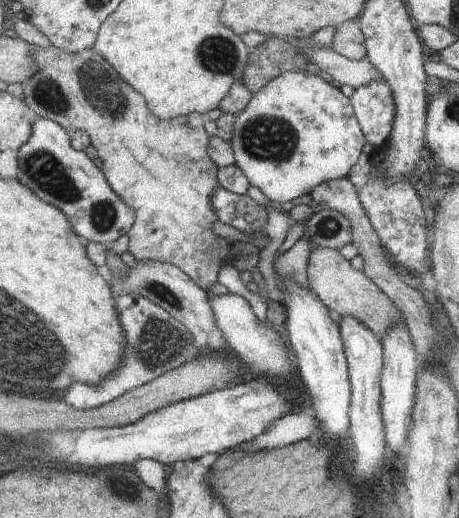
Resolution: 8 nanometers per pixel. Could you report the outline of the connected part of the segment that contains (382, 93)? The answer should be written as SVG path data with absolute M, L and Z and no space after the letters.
M385 79L354 90L352 104L365 132L366 143L379 147L387 142L395 125L396 100Z

